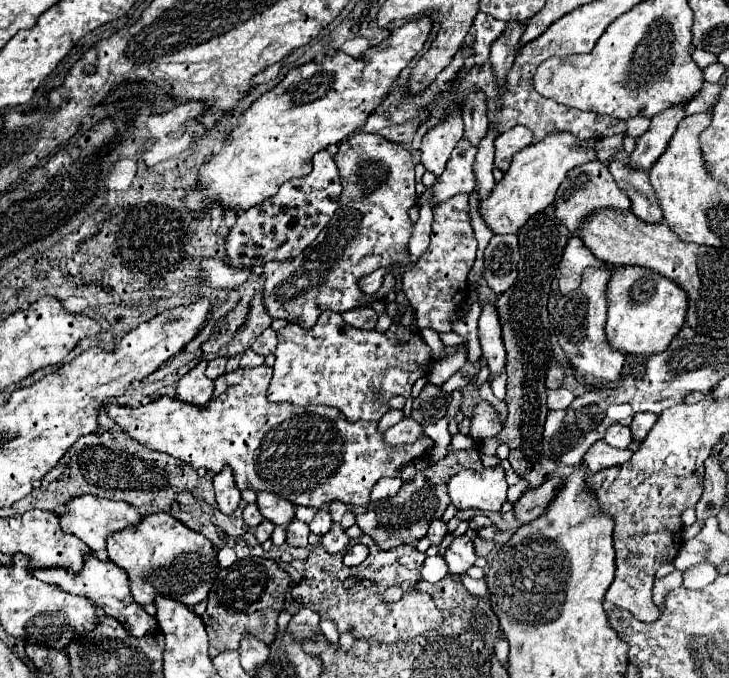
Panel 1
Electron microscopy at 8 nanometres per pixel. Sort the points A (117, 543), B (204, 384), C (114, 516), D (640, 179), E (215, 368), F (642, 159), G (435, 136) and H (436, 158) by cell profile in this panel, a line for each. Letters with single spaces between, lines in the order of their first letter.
A
B
C
D
E
F
G H

